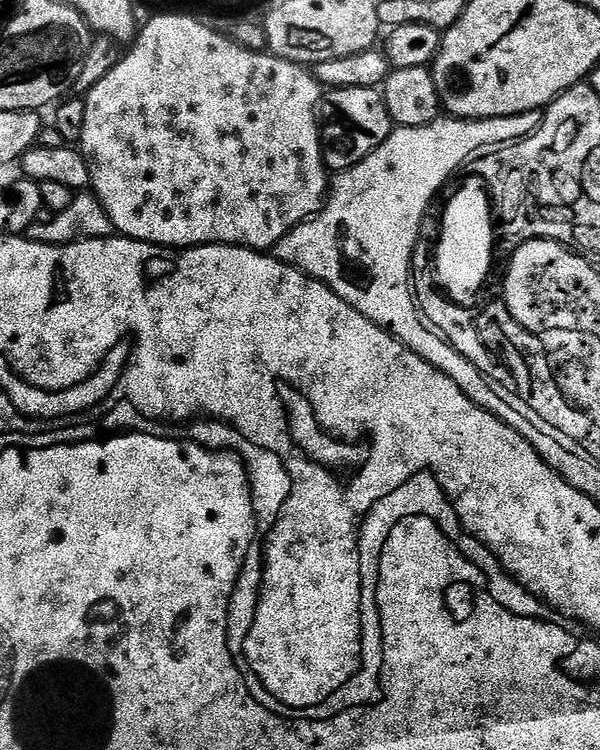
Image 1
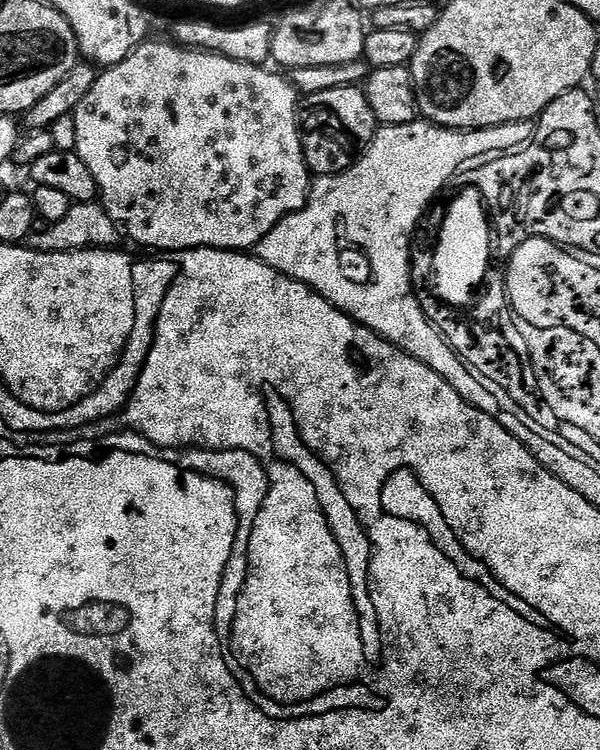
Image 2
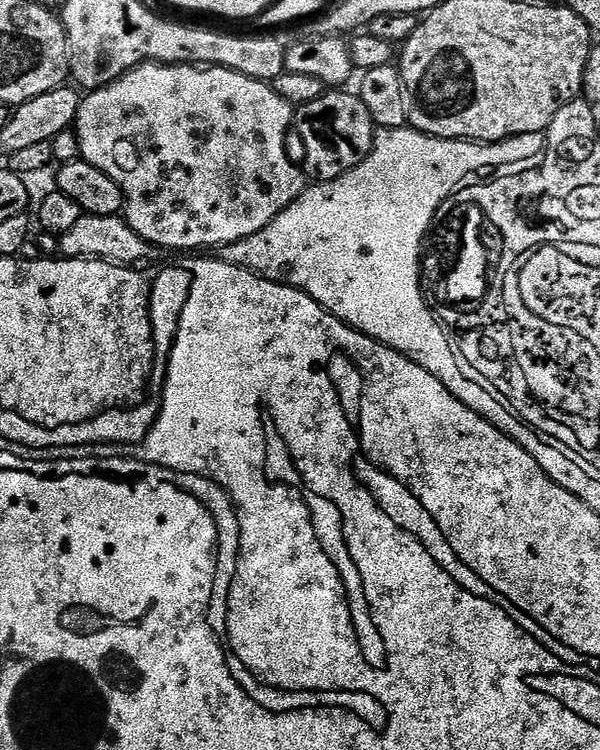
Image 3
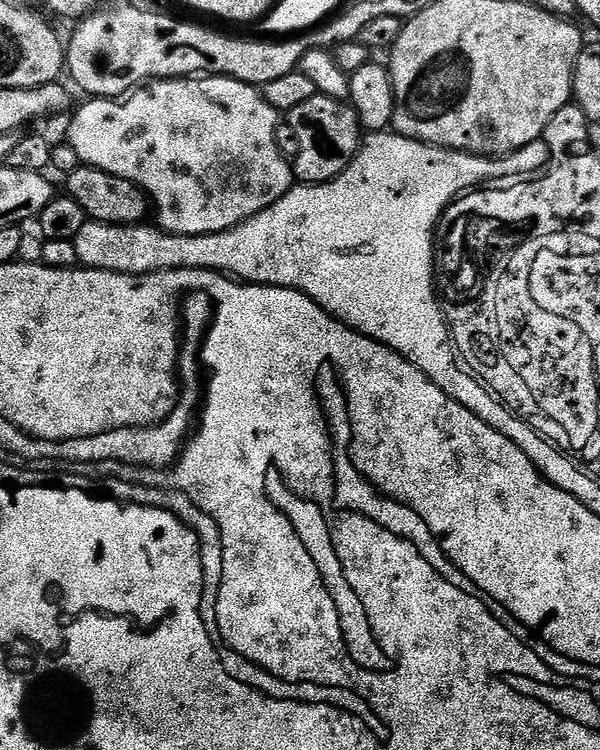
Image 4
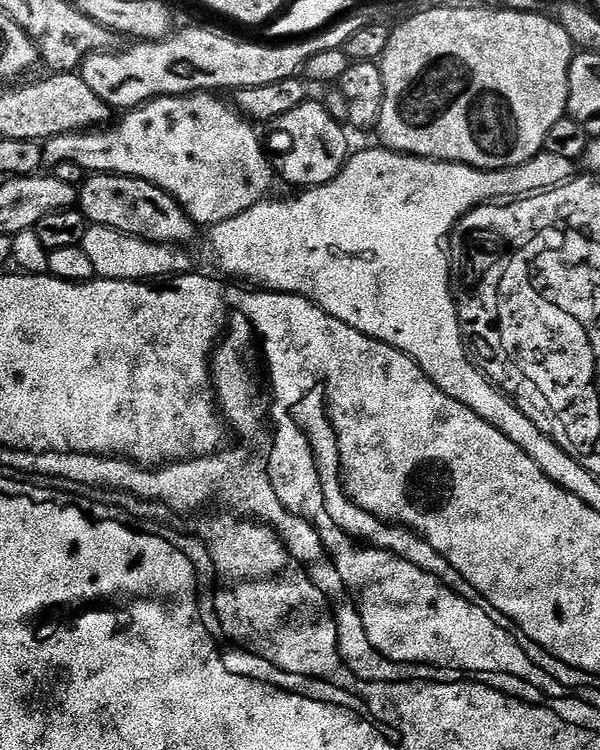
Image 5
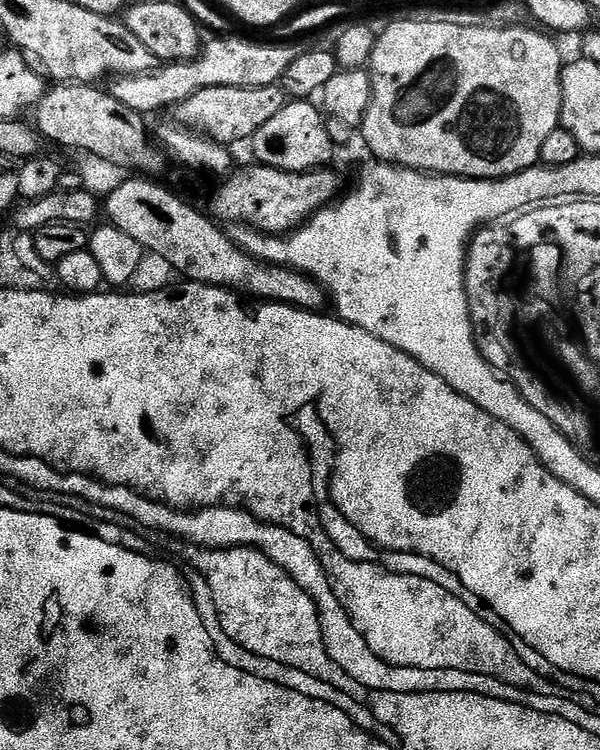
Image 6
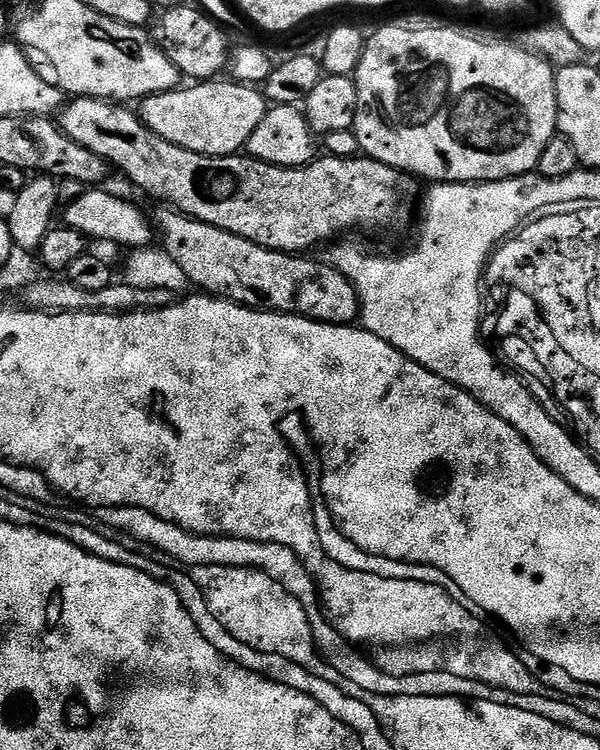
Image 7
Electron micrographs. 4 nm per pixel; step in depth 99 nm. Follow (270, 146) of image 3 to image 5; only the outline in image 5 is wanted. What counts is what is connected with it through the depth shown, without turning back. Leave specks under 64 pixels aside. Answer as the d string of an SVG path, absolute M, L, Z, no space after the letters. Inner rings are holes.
M193 92L191 96L160 96L157 100L152 100L149 104L142 104L138 108L125 111L124 116L116 125L105 127L103 130L89 130L86 132L64 132L60 136L55 136L53 140L47 141L43 145L44 161L48 166L53 166L62 162L77 163L84 168L88 174L111 174L113 176L133 176L139 180L150 182L162 190L166 190L173 196L179 204L186 210L186 214L198 226L211 226L218 222L226 222L226 218L234 218L234 214L242 214L242 210L250 210L250 206L260 203L269 195L272 188L272 176L274 180L274 164L268 161L268 156L264 153L264 144L260 141L257 125L243 115L239 108L228 104L224 100L219 100L219 95L210 92Z

